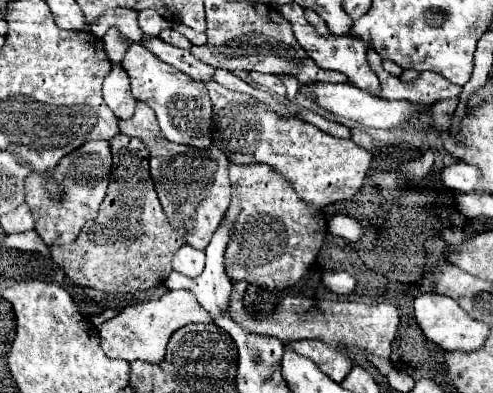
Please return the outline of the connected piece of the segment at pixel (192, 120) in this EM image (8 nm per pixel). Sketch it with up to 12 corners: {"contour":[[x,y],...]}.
{"contour":[[129,42],[121,66],[169,142],[207,148],[205,82]]}

